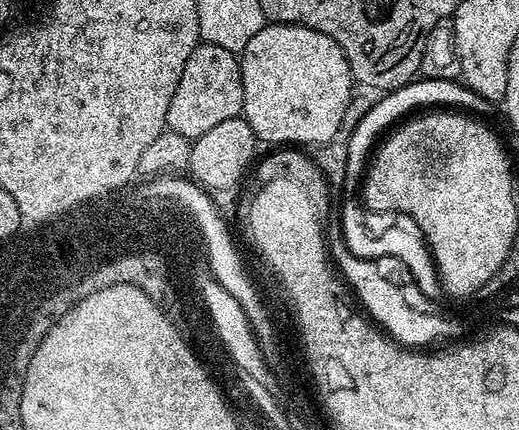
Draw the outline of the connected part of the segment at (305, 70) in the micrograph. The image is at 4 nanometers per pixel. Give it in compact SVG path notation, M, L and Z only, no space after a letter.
M265 24L264 29L258 31L258 35L254 35L254 39L250 39L250 43L246 43L240 57L240 70L242 71L242 87L244 88L244 111L242 116L248 120L250 127L256 132L256 136L261 142L273 141L273 146L276 147L315 147L323 145L338 131L338 127L342 123L342 115L346 115L346 107L352 98L354 82L342 47L338 47L338 43L334 43L334 39L330 39L330 35L322 35L311 29L309 25Z

